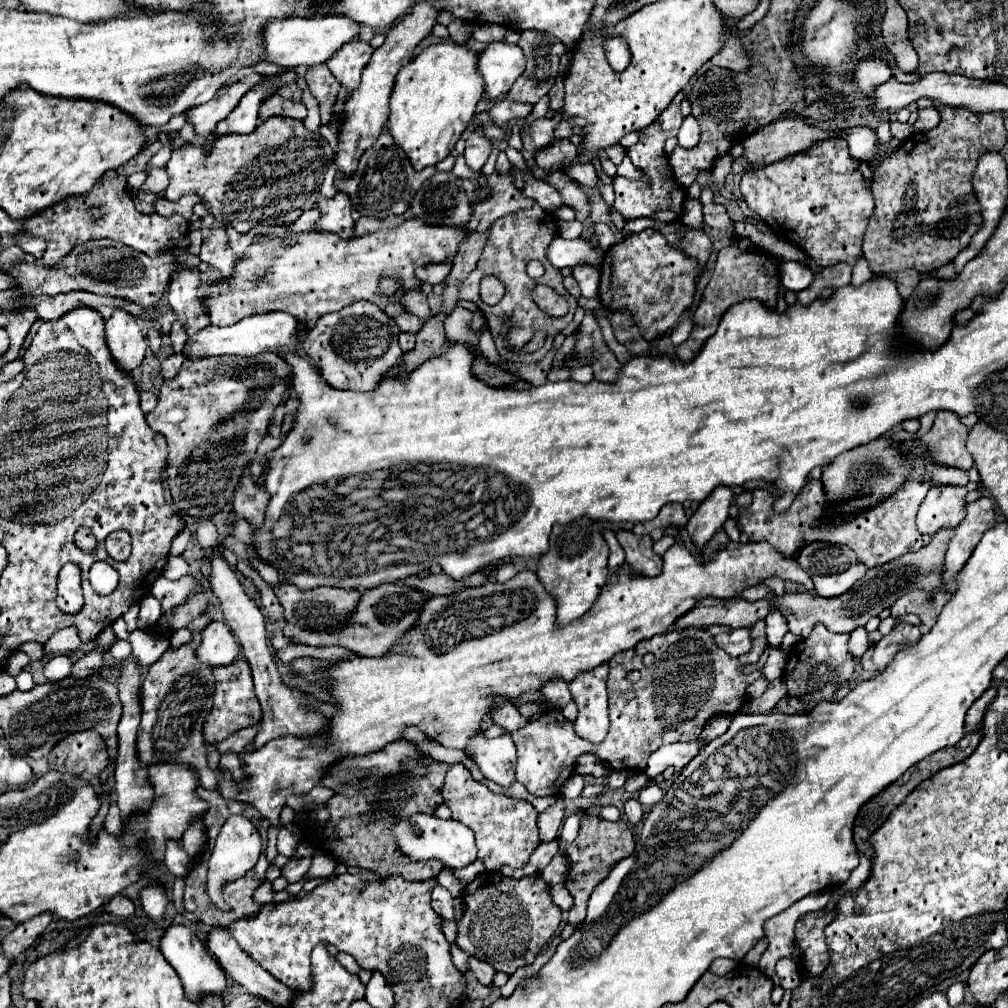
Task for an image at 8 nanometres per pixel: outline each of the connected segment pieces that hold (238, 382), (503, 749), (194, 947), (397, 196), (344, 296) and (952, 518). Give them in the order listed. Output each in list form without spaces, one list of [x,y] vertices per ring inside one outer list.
[[[265,352],[251,358],[185,360],[179,374],[163,384],[157,408],[147,414],[147,424],[167,438],[167,482],[181,512],[209,518],[231,502],[241,468],[253,462],[273,412],[289,392],[291,376],[287,360]]]
[[[483,730],[475,732],[465,746],[467,758],[479,766],[487,780],[501,786],[515,782],[515,744],[509,734],[497,738],[485,738]]]
[[[171,924],[161,940],[161,954],[165,956],[165,960],[175,968],[175,972],[181,978],[183,990],[185,990],[185,998],[191,1002],[201,1002],[207,996],[215,996],[215,998],[223,998],[225,996],[225,988],[227,988],[227,978],[223,968],[217,964],[217,960],[209,954],[209,950],[205,948],[205,944],[195,936],[193,930],[189,930],[183,924]]]
[[[381,132],[377,142],[371,148],[367,148],[367,152],[361,156],[357,172],[353,176],[335,176],[335,188],[351,196],[353,206],[361,212],[361,216],[387,218],[389,214],[403,214],[409,208],[409,204],[405,202],[409,202],[413,198],[413,192],[417,192],[417,188],[421,188],[421,184],[433,174],[433,166],[415,172],[405,152],[399,146],[395,146],[389,132]]]
[[[409,218],[397,228],[383,228],[365,236],[341,240],[333,232],[299,232],[287,238],[265,240],[257,244],[255,258],[243,256],[235,262],[235,270],[227,280],[211,282],[209,296],[203,300],[209,308],[211,324],[231,326],[245,316],[263,312],[289,312],[305,328],[311,328],[321,316],[341,310],[355,300],[369,300],[379,308],[401,302],[401,292],[393,298],[381,294],[377,280],[381,276],[401,278],[405,292],[419,288],[415,268],[425,264],[451,262],[457,248],[465,242],[467,228],[441,228]]]
[[[931,486],[917,510],[917,528],[921,534],[953,530],[965,516],[965,486]]]

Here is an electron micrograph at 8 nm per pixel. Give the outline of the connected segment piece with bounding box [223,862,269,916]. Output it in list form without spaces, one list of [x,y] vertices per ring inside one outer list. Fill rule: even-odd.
[[[257,862],[241,880],[233,880],[223,886],[223,900],[231,906],[235,916],[253,916],[261,904],[253,900],[253,892],[261,886],[269,862]]]

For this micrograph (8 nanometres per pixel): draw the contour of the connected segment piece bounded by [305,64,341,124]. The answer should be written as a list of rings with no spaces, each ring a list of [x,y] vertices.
[[[317,64],[317,66],[311,66],[307,72],[305,72],[305,80],[307,80],[307,86],[311,90],[311,94],[317,98],[319,102],[319,108],[321,108],[321,120],[323,124],[329,122],[329,112],[331,112],[331,106],[335,102],[335,96],[341,88],[341,84],[337,82],[337,78],[329,72],[329,68],[325,68],[325,64]]]

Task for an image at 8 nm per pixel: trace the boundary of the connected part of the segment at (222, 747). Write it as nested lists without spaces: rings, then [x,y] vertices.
[[[257,722],[257,724],[251,724],[249,728],[243,728],[241,732],[235,732],[233,736],[229,736],[227,740],[223,740],[223,742],[217,742],[215,744],[215,748],[219,750],[219,754],[225,754],[225,752],[241,752],[245,746],[249,746],[251,744],[251,740],[255,738],[255,734],[259,732],[259,728],[261,728],[261,722]]]

